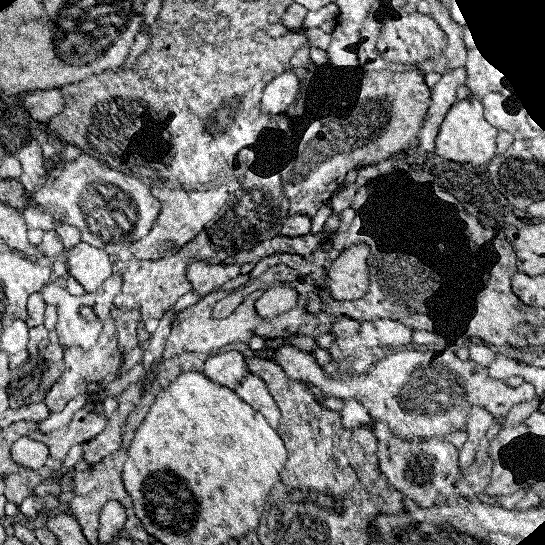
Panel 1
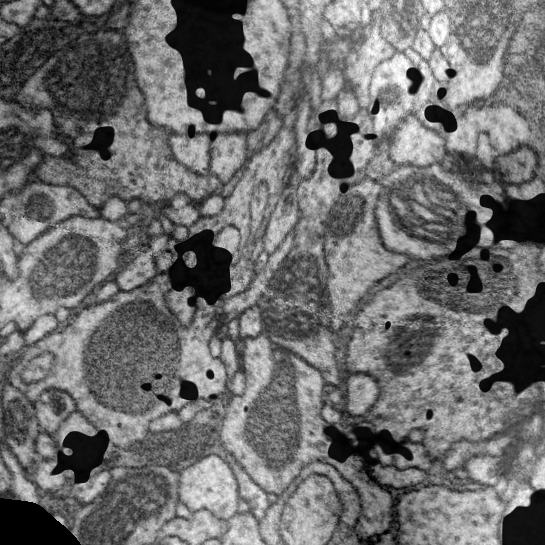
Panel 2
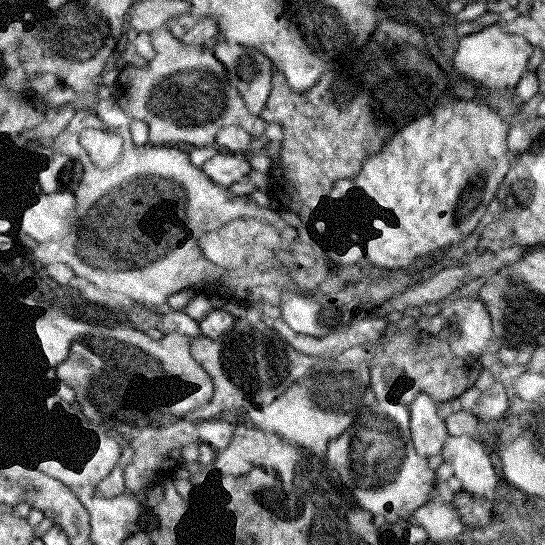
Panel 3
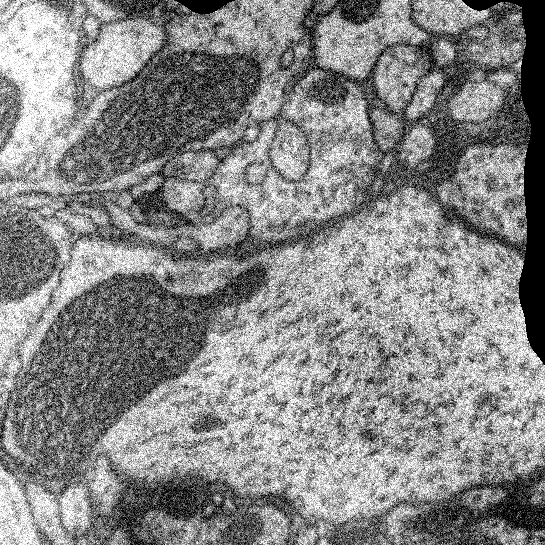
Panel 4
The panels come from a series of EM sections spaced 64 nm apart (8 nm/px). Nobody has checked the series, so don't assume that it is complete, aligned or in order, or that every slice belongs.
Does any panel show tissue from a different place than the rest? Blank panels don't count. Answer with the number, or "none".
4

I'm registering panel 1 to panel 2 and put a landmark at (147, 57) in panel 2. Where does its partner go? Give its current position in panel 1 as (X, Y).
(252, 490)

